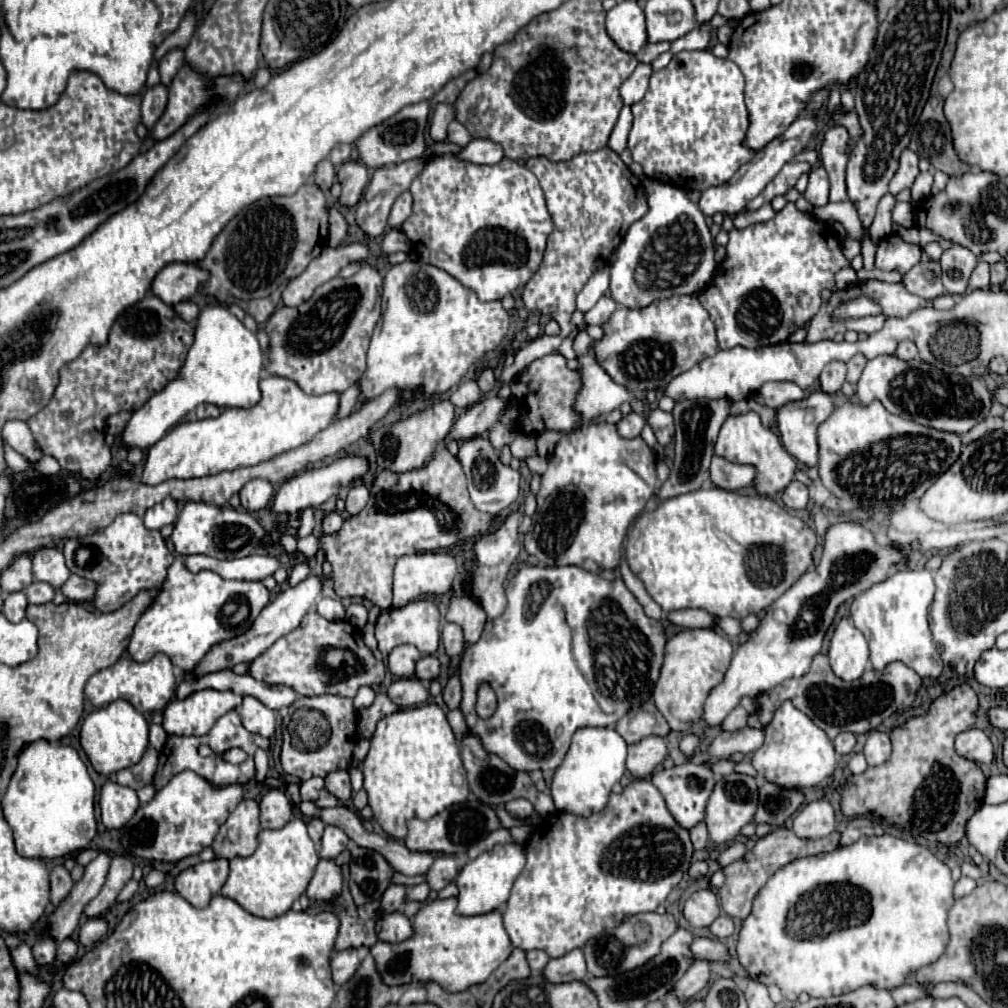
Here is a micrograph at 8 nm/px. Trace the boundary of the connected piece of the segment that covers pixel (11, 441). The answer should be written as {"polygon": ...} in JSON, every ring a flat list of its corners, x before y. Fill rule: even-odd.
{"polygon":[[11,420,3,426,3,440,17,450,21,456,25,456,31,464,39,462,43,458,43,450,35,442,35,436,31,434,27,422,21,420]]}

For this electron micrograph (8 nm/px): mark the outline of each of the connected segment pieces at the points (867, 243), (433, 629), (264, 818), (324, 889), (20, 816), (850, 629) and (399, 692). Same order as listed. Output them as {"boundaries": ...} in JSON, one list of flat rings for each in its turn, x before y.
{"boundaries":[[[865,234,861,240,861,256,863,256,863,262,865,262,865,270,873,270,873,260,875,260,875,248,877,244,869,238,869,234]],[[415,600,403,608,389,608,381,612,377,626,375,626,375,638,379,642,379,650,383,656,387,656,395,646,401,646,401,644,417,646,417,650,423,656,435,654,439,646,439,636,441,636,439,634,439,610,429,600]],[[269,790,267,794,263,794,261,802,261,828,283,828,289,820,291,820,291,802,289,798,281,792,281,790]],[[319,860,315,874,307,886,309,900,333,900,341,894,341,868,333,860]],[[60,740,31,742,31,746,27,746,23,754,19,754,19,766,13,772,9,788,3,796,3,816,13,830,17,854,23,858,51,860,87,848,97,832,93,800,95,800,93,780,75,748,62,744]],[[843,618,833,636,829,648,829,660,833,672,845,682,859,680,869,662,869,646,865,636,853,626,851,618]],[[399,678,389,686,387,694,395,704,403,708,423,704,429,698,429,690,423,686,419,678]]]}

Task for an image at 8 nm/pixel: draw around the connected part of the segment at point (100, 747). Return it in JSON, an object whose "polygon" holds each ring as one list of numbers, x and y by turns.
{"polygon":[[117,700,117,702,111,702,109,706,105,706,105,708,91,712,83,720,79,742,81,742,83,752,87,754,93,770,109,776,109,774,119,772,123,768,129,768,129,766,133,766,141,760,145,748,149,746,147,728,149,728,149,724,143,718,143,714,139,714,129,702]]}

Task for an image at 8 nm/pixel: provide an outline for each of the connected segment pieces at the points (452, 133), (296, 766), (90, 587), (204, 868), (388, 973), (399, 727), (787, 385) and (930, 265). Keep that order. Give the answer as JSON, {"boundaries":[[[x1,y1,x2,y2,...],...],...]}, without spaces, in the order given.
{"boundaries":[[[451,120,449,128,447,128,447,138,449,138,449,142,459,144,459,146,467,146,473,140,471,134,467,132,467,128,459,120]],[[313,696,313,698,299,698,297,700,297,708,307,708,307,710,319,710,329,726,331,726,331,738,317,750,311,750,311,752,301,752,297,750,293,744,291,744,291,734,285,732,283,736,283,750,281,750,281,766,287,774,291,776,297,776,301,780,309,780,313,776,321,776,325,778,327,772,333,772,333,770,347,770,347,764,351,760,351,754,353,754,353,746,357,742,357,710,353,706,353,700,351,698,339,698,339,696]],[[71,574,69,580,61,586,61,592,65,594,67,600,91,602,91,598,95,598,95,590,97,588,99,588,97,582,91,582,87,578,79,578,77,574]],[[211,860,191,866,173,878,175,890,195,908,205,908,211,896,219,894,229,874,227,860]],[[457,900,427,902,413,918,413,936,399,944,377,942,371,948,377,974,387,986,413,982,437,982,445,992,463,992,475,984,483,984,491,972,511,954,511,940,503,928,499,912,481,916,455,914]],[[435,702,381,718,371,738,369,754,361,764,361,772,373,818,385,834,395,840,405,838,407,820,427,820,447,806,467,800,469,794,459,744,445,712]],[[767,382,755,392,753,398,755,398,755,402,777,410,777,408,785,406,787,402,801,400,803,396,805,396,803,390,793,382]],[[933,260,919,262,903,276,903,286,909,292,913,292,925,300,933,300,933,298,945,294,939,262,933,262]]]}

